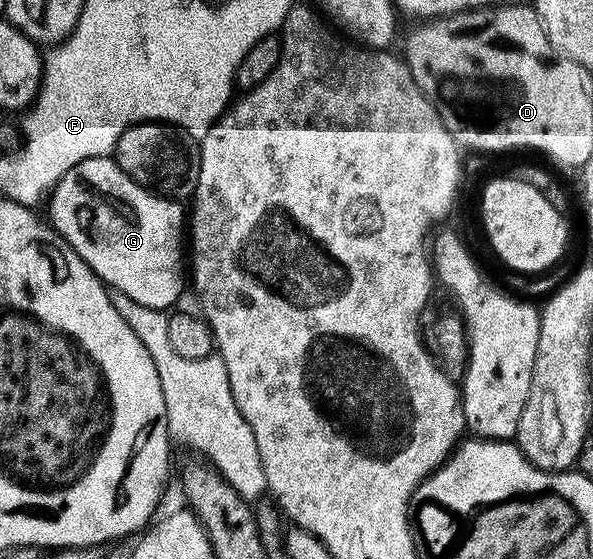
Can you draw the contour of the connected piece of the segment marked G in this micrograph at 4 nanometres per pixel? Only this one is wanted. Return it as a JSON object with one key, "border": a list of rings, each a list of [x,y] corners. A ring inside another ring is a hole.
{"border":[[[107,155],[104,157],[84,159],[80,163],[76,163],[76,167],[72,167],[72,171],[68,171],[58,180],[58,186],[51,189],[48,198],[49,205],[50,217],[48,216],[48,221],[54,232],[61,235],[71,245],[80,259],[84,259],[84,263],[102,280],[103,285],[110,289],[123,292],[124,295],[128,295],[136,303],[143,305],[145,309],[161,309],[166,311],[176,305],[178,296],[184,290],[184,284],[182,284],[182,277],[184,281],[184,209],[182,209],[183,206],[179,202],[167,201],[164,197],[157,197],[154,193],[149,193],[147,189],[140,187],[119,167],[114,161],[113,156]]]}

